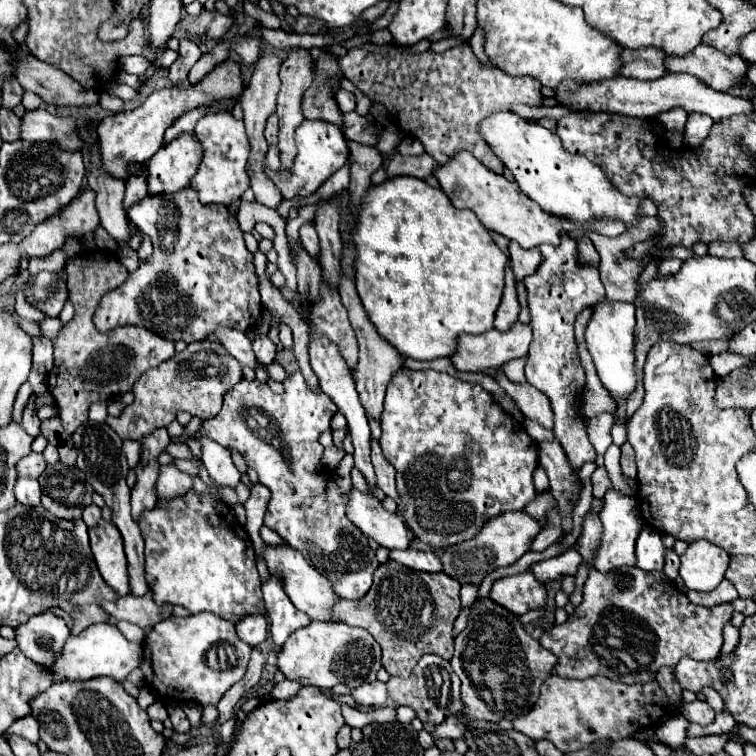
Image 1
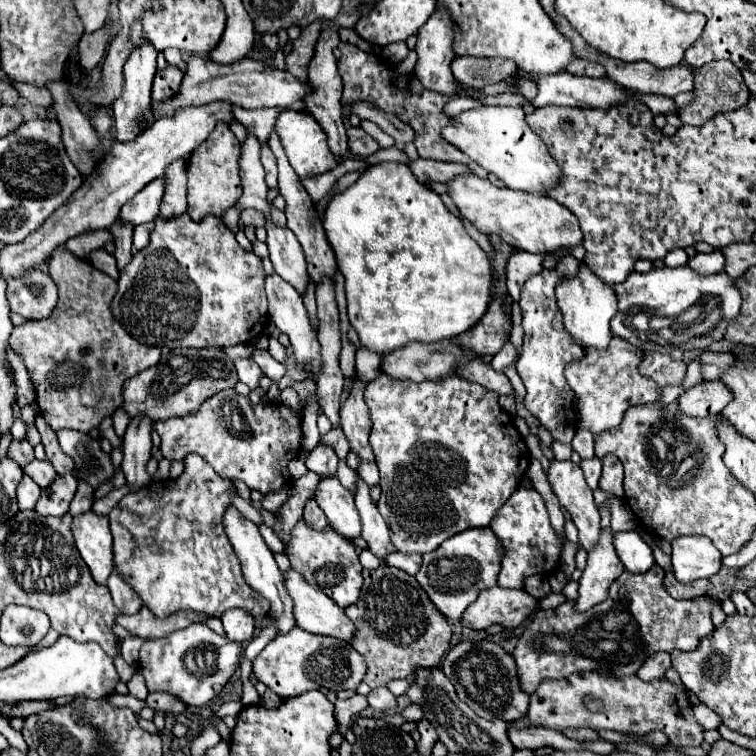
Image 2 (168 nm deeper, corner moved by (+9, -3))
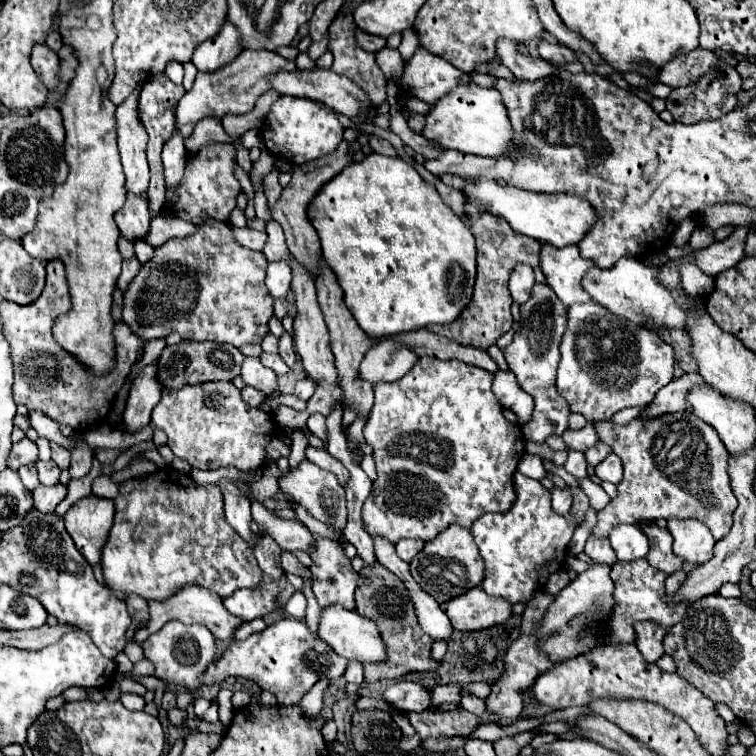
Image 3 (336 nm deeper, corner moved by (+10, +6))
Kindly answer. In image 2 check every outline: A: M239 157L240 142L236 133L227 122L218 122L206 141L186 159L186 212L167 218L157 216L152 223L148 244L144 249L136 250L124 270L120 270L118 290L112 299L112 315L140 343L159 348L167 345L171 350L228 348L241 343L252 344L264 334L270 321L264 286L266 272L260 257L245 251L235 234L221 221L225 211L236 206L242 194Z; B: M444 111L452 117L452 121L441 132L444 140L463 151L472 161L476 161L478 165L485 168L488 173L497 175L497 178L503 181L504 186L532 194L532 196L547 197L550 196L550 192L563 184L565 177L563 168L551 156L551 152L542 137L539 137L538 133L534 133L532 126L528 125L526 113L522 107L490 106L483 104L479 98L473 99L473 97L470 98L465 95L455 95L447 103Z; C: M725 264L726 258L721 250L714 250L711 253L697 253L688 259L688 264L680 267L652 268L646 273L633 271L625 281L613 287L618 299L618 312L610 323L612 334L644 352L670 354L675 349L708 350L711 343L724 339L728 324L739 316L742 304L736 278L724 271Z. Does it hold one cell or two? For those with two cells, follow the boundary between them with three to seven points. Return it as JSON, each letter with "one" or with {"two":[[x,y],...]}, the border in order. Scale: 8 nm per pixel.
{"A":{"two":[[185,212],[194,220],[200,220],[207,214],[215,214],[220,218]]},"B":{"two":[[484,105],[462,111],[452,117]]},"C":{"two":[[689,263],[693,269],[702,273],[723,270]]}}

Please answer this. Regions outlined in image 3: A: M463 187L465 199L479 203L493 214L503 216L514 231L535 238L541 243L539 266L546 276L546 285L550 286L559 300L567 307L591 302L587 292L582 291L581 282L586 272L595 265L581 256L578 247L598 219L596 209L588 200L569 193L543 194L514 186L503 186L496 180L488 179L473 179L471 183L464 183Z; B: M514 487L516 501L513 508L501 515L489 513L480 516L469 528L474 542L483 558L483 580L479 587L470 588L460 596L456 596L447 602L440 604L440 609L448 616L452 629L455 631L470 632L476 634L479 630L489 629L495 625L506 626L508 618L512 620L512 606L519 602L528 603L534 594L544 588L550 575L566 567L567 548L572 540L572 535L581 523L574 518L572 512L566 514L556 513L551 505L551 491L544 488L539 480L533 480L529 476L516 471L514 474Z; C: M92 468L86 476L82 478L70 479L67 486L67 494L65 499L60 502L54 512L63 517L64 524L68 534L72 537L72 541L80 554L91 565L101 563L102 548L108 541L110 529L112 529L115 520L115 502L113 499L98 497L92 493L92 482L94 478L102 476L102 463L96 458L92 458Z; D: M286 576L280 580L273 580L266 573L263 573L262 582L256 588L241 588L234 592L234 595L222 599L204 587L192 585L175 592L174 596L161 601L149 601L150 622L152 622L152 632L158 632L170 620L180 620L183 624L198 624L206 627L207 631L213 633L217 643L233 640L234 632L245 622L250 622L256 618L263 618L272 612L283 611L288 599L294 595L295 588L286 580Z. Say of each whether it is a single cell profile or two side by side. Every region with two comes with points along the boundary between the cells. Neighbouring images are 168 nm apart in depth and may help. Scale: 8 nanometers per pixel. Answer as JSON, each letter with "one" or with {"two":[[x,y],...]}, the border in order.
{"A":{"two":[[541,243],[550,243],[556,247],[571,244],[577,245]]},"B":{"two":[[479,586],[487,594],[496,595],[512,605]]},"C":{"two":[[90,495],[78,499],[65,512],[64,516]]},"D":{"two":[[223,599],[223,605],[244,622]]}}

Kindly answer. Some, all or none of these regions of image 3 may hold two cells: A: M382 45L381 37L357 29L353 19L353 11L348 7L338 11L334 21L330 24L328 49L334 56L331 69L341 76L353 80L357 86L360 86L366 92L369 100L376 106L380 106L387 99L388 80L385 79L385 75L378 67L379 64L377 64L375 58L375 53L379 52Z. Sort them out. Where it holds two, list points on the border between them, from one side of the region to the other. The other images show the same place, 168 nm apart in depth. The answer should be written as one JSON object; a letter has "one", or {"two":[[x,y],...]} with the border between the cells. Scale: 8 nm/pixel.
{"A":{"two":[[356,28],[354,34],[357,43],[367,51],[374,53]]}}

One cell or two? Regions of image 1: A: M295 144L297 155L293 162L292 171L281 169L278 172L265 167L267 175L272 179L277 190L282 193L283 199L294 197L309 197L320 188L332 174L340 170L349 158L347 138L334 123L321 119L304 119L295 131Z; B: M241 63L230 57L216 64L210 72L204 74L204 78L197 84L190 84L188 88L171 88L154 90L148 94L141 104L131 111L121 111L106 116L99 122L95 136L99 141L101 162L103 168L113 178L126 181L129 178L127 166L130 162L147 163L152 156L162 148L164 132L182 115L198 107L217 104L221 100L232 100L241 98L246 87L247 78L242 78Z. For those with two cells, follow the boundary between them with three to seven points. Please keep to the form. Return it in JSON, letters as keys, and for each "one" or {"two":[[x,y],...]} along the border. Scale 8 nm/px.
{"A":"one","B":"one"}

